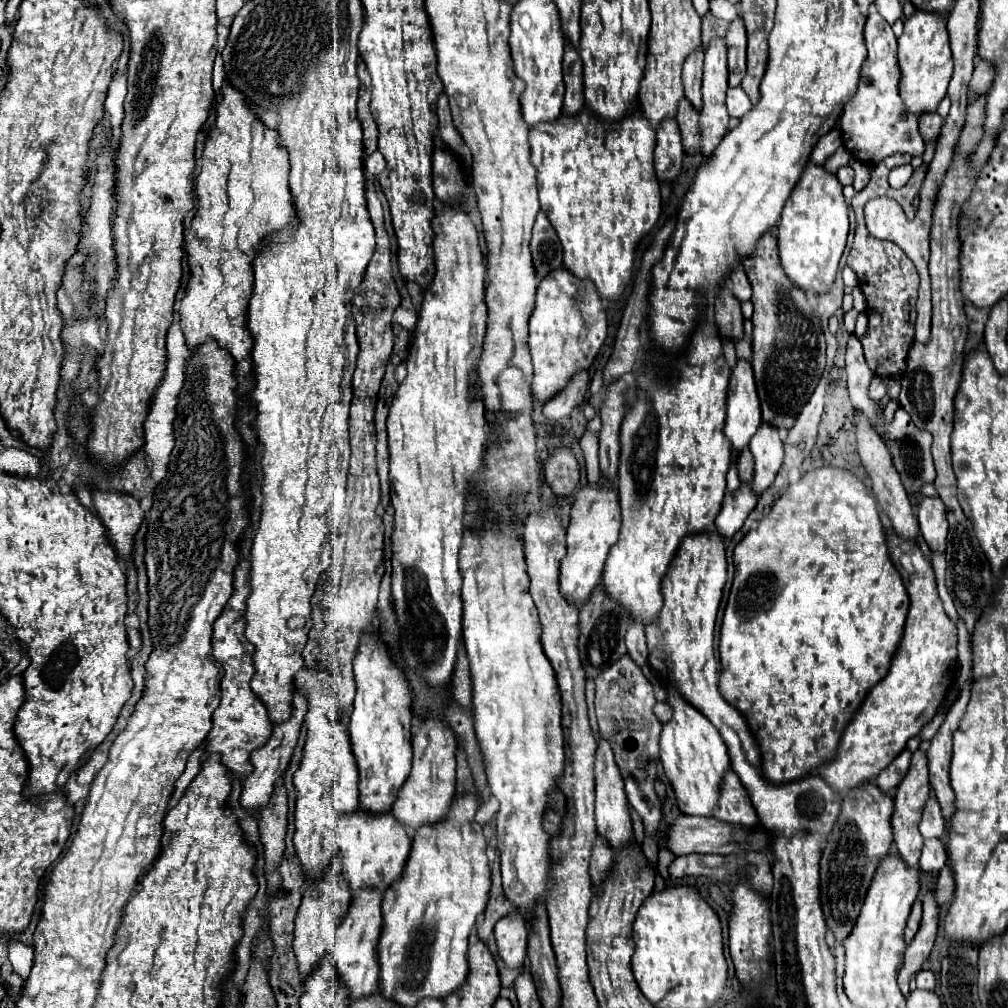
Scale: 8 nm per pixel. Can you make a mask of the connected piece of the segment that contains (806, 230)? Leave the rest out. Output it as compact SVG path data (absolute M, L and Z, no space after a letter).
M808 162L802 176L784 204L778 220L778 248L784 272L802 290L826 292L838 272L838 262L846 248L848 236L848 204L842 196L842 184L836 174L824 170L814 162Z

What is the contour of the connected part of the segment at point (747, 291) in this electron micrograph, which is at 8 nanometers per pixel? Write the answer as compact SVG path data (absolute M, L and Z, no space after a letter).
M740 266L730 274L730 280L732 280L732 294L734 294L740 302L750 300L752 288L750 288L750 282L748 282L748 278L746 278L746 274L742 272Z

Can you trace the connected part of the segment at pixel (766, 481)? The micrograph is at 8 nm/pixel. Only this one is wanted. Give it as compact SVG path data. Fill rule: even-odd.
M762 422L758 432L750 440L750 450L756 460L752 488L756 494L760 494L774 482L774 478L782 466L784 446L778 436L778 430L772 424Z

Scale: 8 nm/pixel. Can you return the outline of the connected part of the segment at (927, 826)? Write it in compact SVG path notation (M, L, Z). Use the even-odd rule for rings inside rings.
M932 794L930 800L924 806L924 814L922 814L922 822L920 822L920 834L924 838L942 838L946 832L946 824L940 812L940 804L936 800L936 796Z

